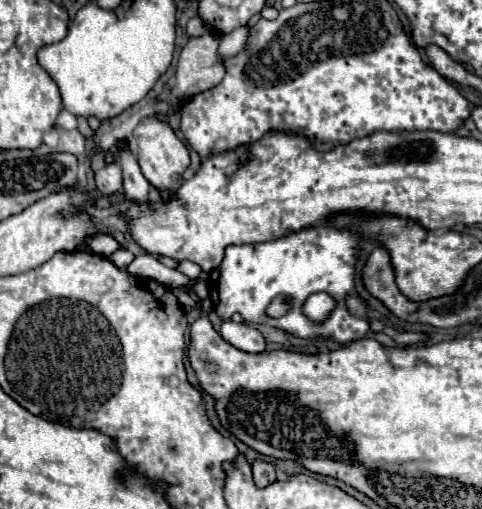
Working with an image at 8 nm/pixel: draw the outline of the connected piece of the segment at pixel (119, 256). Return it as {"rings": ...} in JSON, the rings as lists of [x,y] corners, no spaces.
{"rings":[[[120,248],[112,256],[108,256],[108,260],[112,260],[118,268],[124,268],[124,266],[128,266],[128,262],[132,258],[136,258],[136,252],[138,252],[138,248],[124,248],[124,250]]]}

